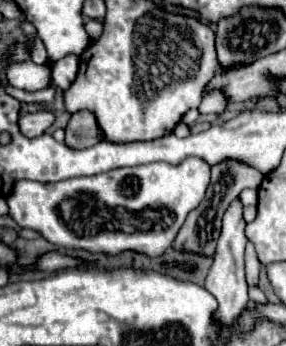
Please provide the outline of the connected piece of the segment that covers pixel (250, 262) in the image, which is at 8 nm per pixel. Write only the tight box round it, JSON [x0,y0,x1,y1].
[245,242,261,284]

